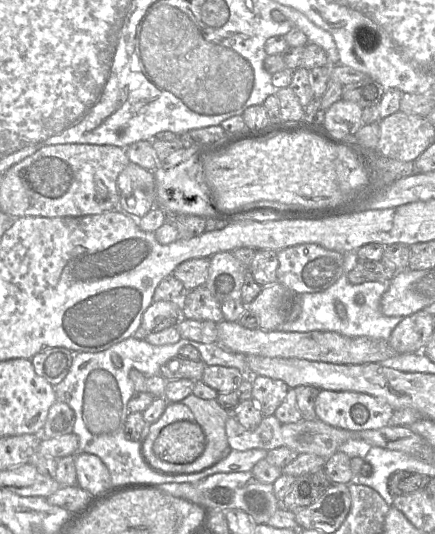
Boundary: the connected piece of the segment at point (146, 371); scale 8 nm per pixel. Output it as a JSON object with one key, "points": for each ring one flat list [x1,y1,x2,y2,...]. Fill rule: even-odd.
{"points":[[131,336,104,351,75,353,67,376,54,386,57,399,65,402,75,412,73,433,79,438,79,452,97,455,108,468,112,485,127,482,197,484,217,473,252,471,258,461,266,458,268,451,264,449,232,450,228,456,202,472,177,475,152,467,143,456,141,442,126,437,125,422,130,414,128,402,136,393,129,377,130,371,137,369,146,377,161,375,161,367,177,357,180,349,186,345,197,348,201,361,207,366,233,367,250,376,246,355,231,352,218,343,204,344,181,338,174,344,156,346]]}

